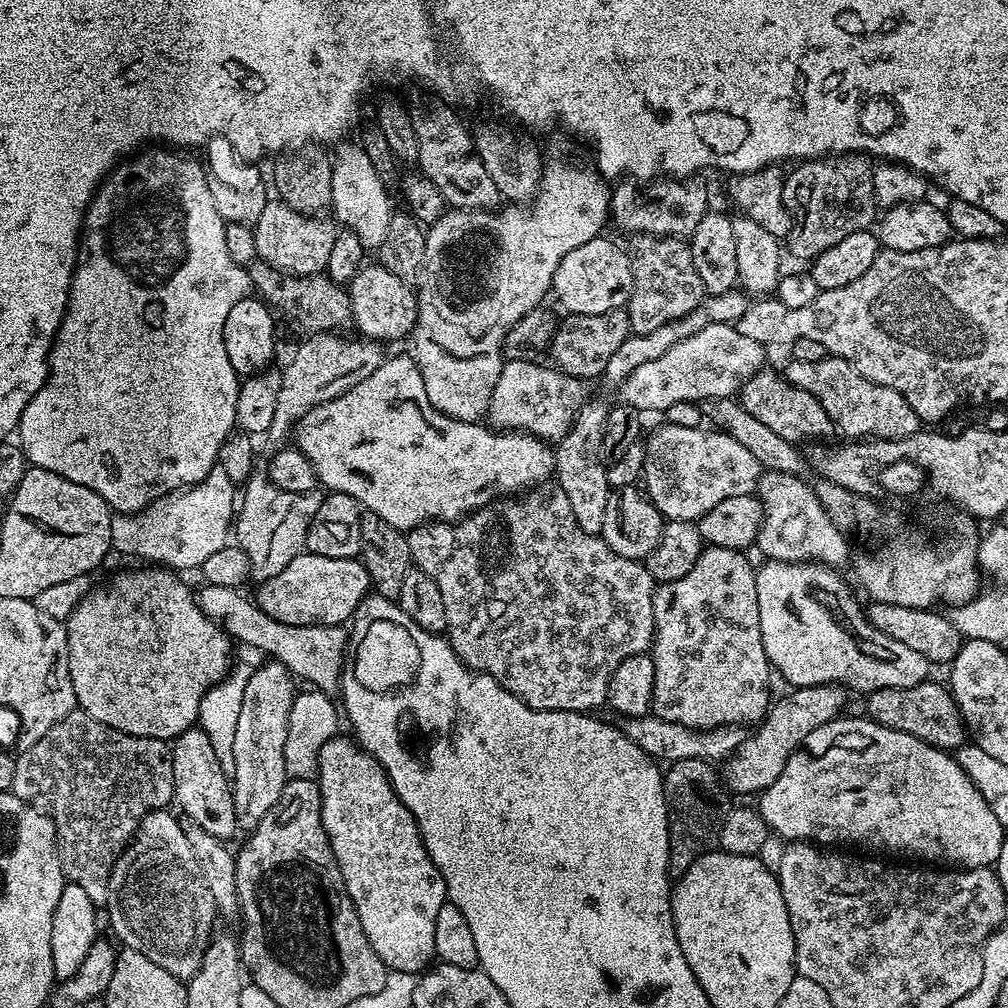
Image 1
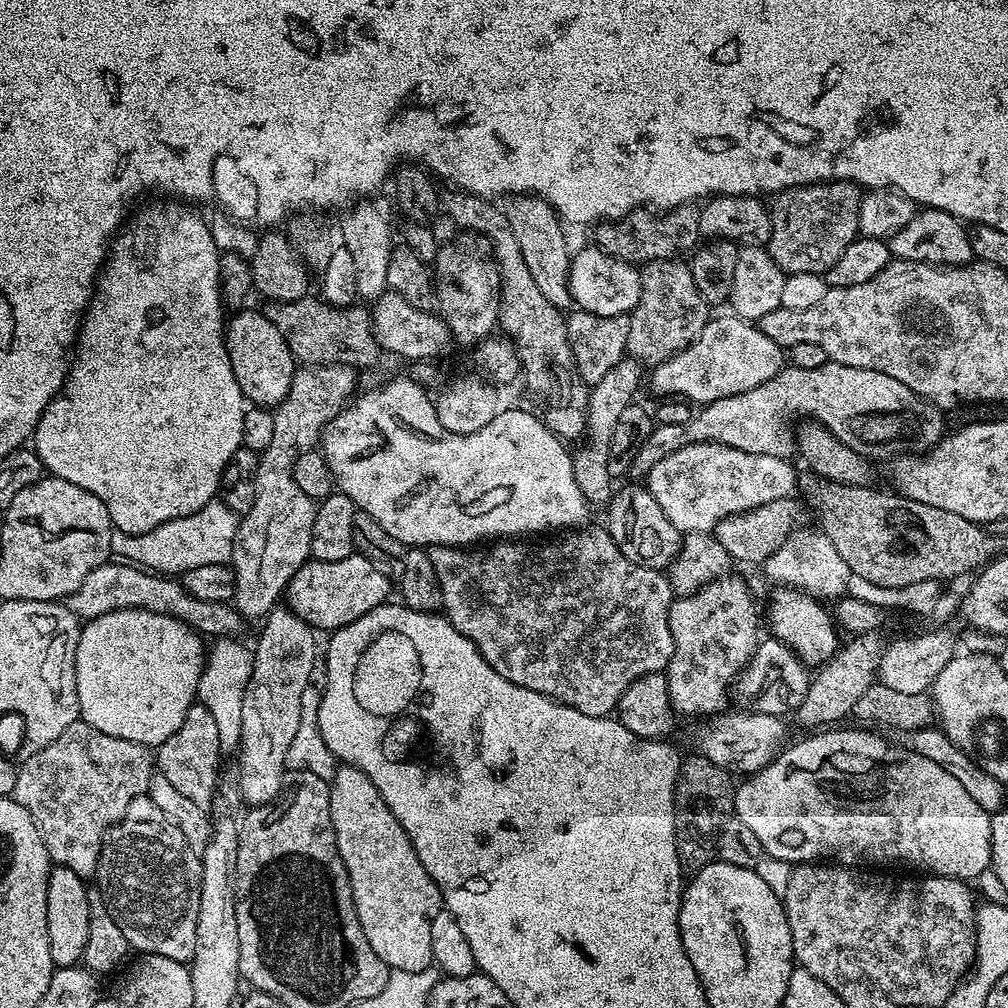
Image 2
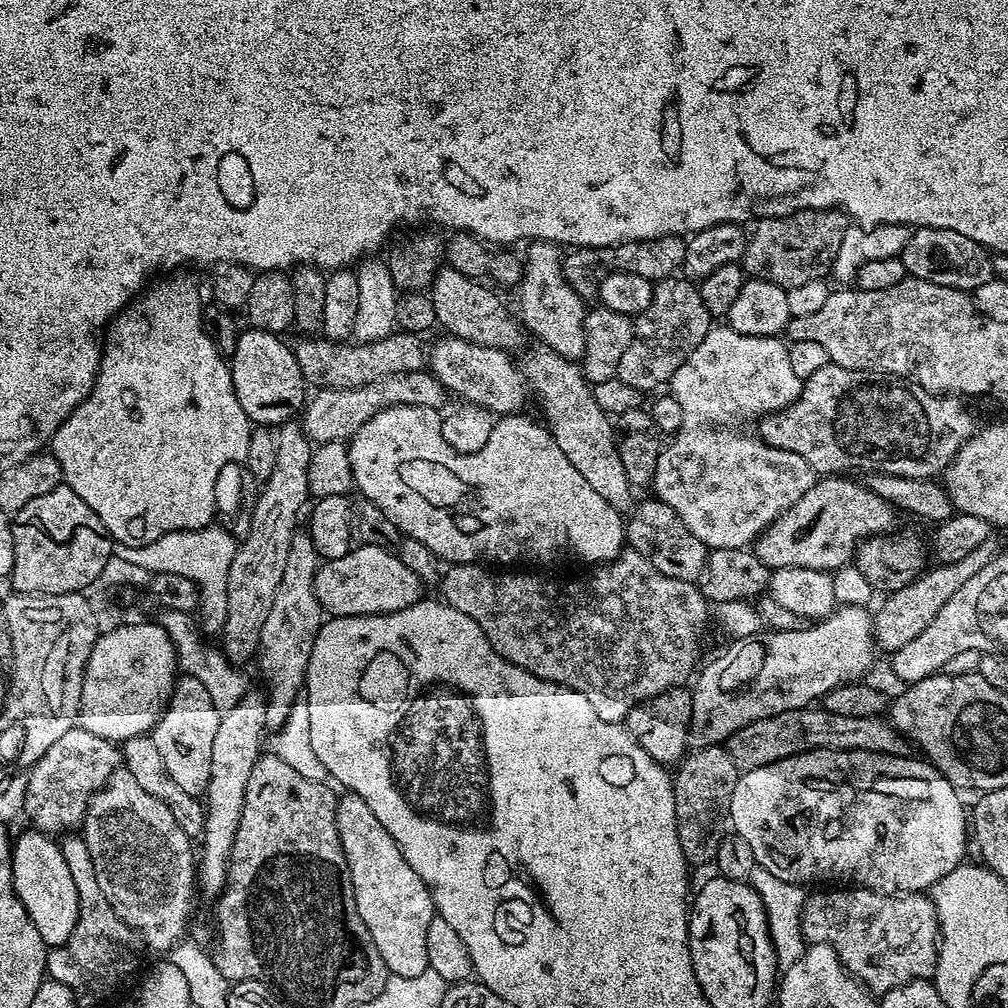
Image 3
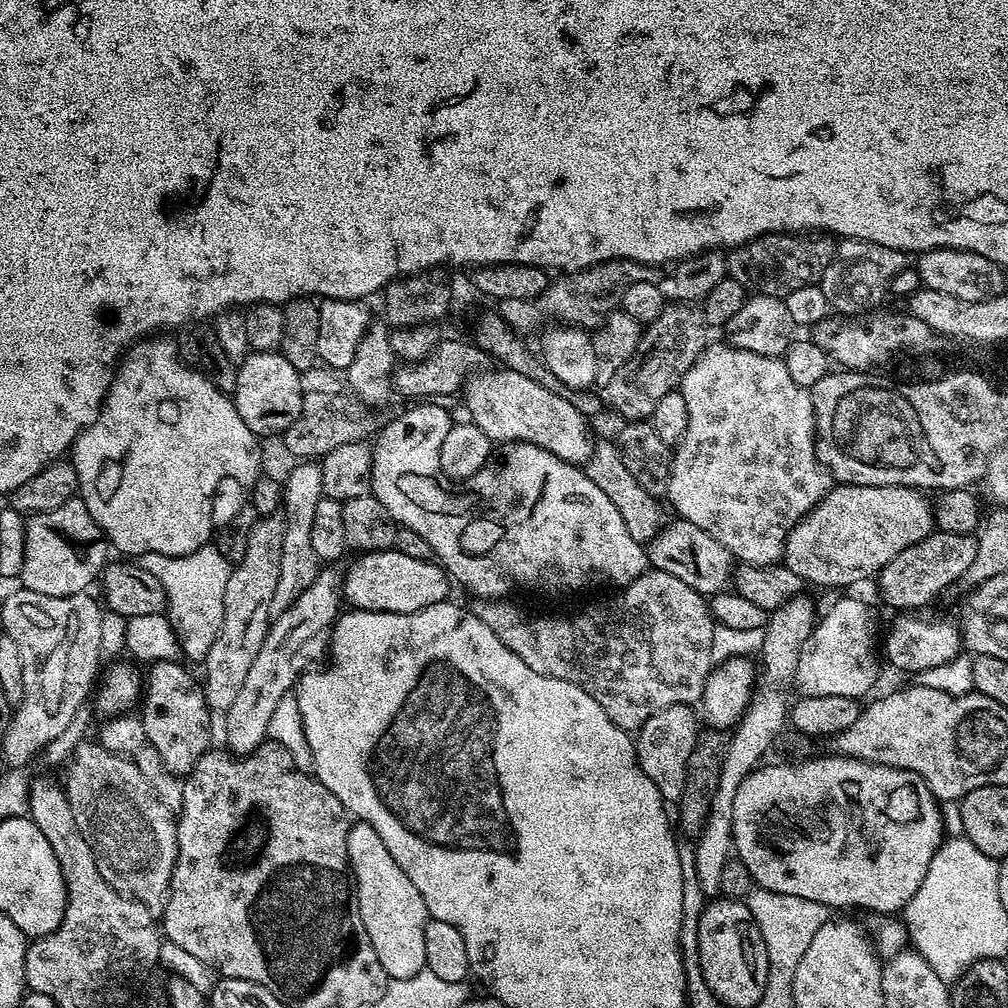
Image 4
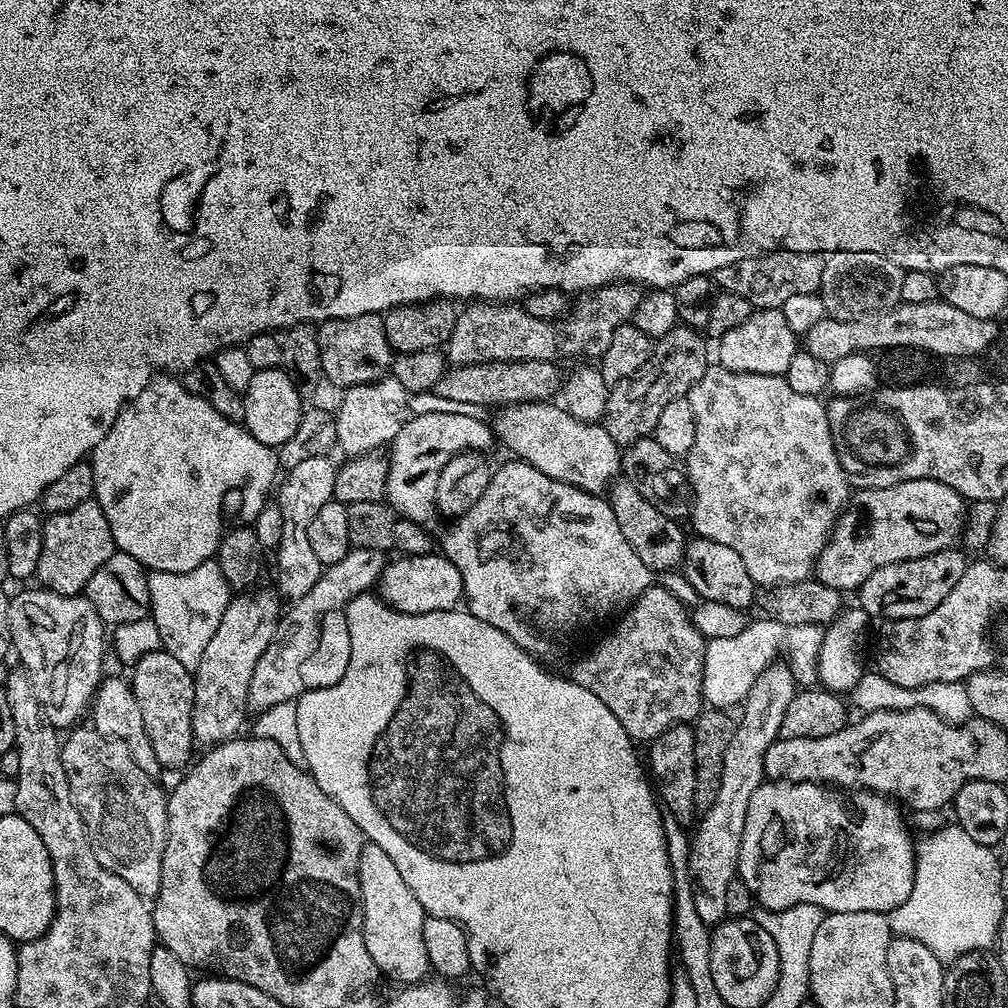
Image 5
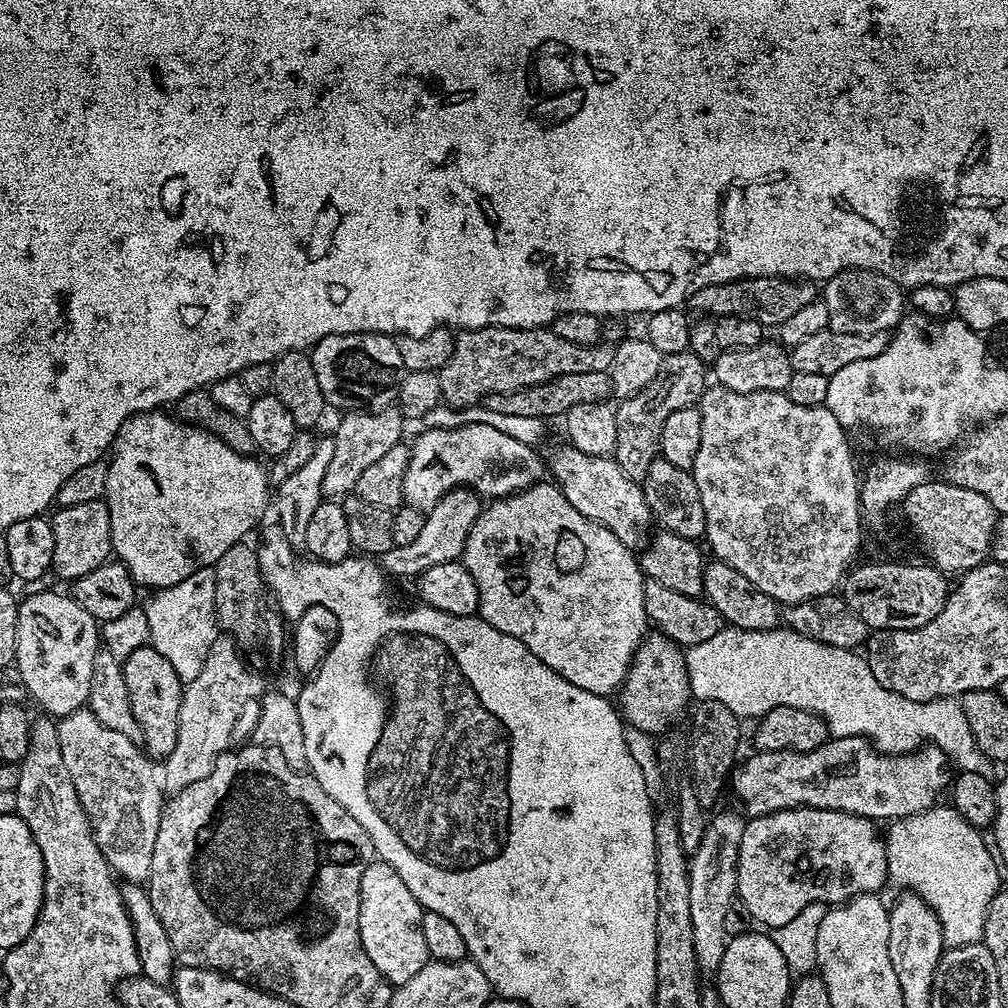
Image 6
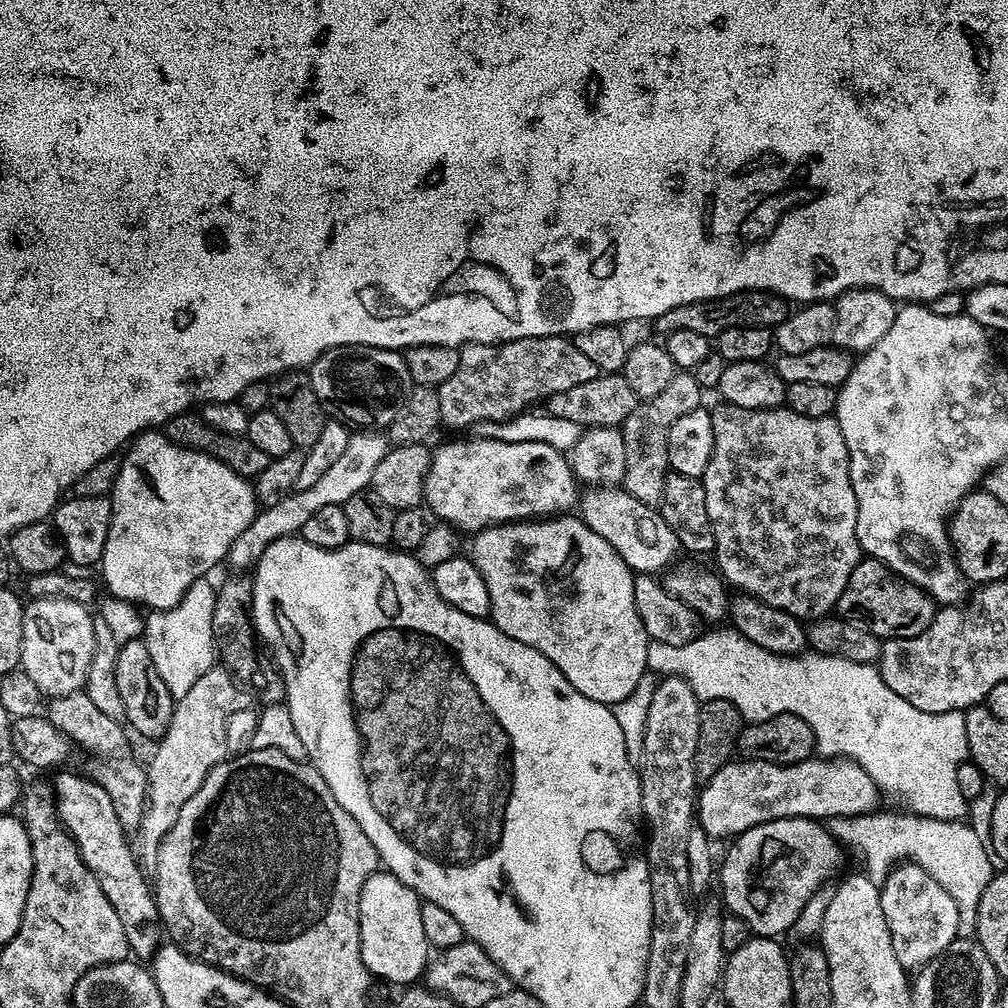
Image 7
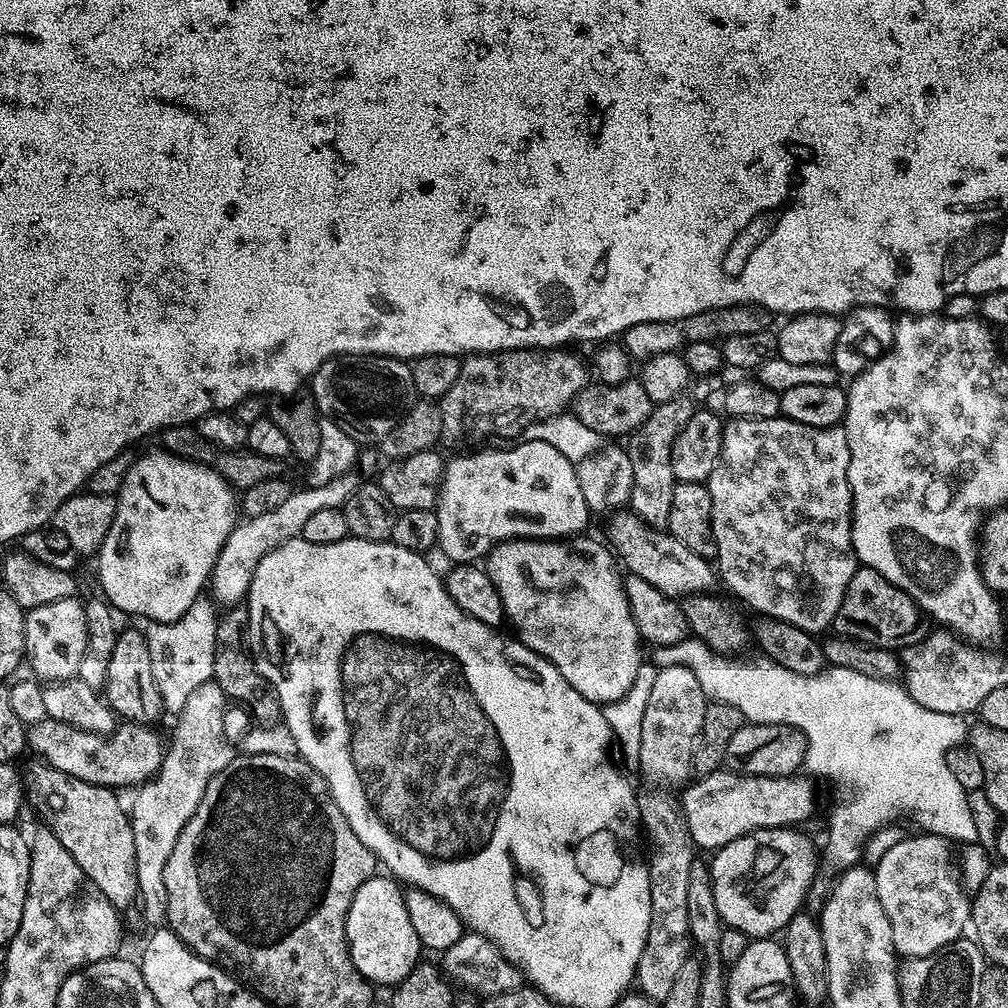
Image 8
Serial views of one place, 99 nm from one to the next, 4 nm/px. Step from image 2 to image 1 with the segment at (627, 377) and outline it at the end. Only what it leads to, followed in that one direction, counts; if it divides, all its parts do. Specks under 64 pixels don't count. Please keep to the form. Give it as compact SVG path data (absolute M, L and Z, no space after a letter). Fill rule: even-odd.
M736 288L728 291L726 294L707 295L703 303L696 308L695 312L676 319L674 322L666 323L650 334L629 335L626 342L618 346L617 353L607 363L603 375L605 381L608 380L614 386L621 385L638 366L664 356L674 345L680 343L680 341L684 341L688 337L696 336L708 324L734 324L736 321L743 319L745 313L748 311L749 303L749 297L743 291ZM589 403L578 413L573 427L556 448L557 485L569 499L575 521L584 533L599 535L606 502L612 489L608 485L607 465L604 461L604 429L607 428L609 409L600 404Z

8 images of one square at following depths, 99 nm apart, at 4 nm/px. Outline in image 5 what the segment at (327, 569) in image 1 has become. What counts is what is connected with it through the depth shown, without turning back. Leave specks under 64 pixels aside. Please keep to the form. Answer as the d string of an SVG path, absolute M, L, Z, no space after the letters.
M429 554L427 556L400 556L396 561L385 563L384 573L378 581L379 599L396 609L397 612L414 614L430 614L431 612L450 612L457 607L456 603L464 600L464 587L462 574L458 574L458 566L447 560L442 554Z

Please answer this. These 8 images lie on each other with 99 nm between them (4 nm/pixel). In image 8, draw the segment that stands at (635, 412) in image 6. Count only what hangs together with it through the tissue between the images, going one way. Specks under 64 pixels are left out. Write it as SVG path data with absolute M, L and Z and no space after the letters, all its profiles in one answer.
M687 395L674 398L665 404L657 404L653 407L650 418L646 418L638 431L627 437L626 451L630 466L634 466L630 508L641 523L653 530L664 530L668 527L670 502L674 499L674 486L677 483L672 469L672 451L682 426L690 422L693 411L693 401Z

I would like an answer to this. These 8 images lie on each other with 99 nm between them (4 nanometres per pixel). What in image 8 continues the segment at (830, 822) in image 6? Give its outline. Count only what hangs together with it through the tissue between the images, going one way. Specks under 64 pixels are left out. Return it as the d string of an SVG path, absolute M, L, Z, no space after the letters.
M791 827L763 828L751 832L749 836L734 838L734 842L715 849L713 856L716 857L710 860L714 906L727 927L744 932L749 938L768 938L783 930L792 915L801 911L803 904L800 903L812 884L816 868L803 838L796 832L799 831Z

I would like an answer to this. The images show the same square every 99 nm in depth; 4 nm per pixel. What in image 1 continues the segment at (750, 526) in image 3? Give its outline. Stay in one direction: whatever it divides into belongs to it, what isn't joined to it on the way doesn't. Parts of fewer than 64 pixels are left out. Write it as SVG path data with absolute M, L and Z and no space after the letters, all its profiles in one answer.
M667 422L661 425L661 428L656 428L649 434L648 440L646 436L642 484L649 500L665 519L694 522L726 498L747 496L757 491L757 484L762 473L760 463L754 458L754 454L750 454L750 450L738 446L734 438L730 438L719 430L704 432L703 427L687 428Z

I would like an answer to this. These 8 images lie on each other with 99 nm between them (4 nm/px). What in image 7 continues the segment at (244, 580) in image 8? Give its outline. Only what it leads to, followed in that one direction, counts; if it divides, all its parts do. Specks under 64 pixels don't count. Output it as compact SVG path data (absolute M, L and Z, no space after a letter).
M353 431L348 437L346 450L340 455L338 462L334 462L334 466L330 466L330 470L326 470L326 474L322 474L322 478L318 478L318 482L314 482L308 488L293 491L291 496L282 498L282 502L278 502L274 506L261 507L257 511L250 526L246 526L246 530L242 530L242 534L238 534L238 538L234 538L226 557L227 563L232 563L236 567L233 569L236 570L251 569L260 561L260 556L267 544L283 536L297 535L300 528L306 526L306 522L309 520L310 514L314 514L314 510L318 510L321 506L344 504L350 497L361 495L371 485L373 471L377 468L378 462L385 457L389 447L389 441L383 431Z

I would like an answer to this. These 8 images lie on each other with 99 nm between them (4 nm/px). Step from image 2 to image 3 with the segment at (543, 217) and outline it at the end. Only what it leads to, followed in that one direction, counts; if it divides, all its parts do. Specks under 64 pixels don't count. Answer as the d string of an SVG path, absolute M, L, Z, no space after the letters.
M534 240L522 253L523 276L518 285L520 314L527 331L533 332L545 347L565 360L579 361L584 355L584 313L586 302L568 285L564 276L562 252L547 240Z

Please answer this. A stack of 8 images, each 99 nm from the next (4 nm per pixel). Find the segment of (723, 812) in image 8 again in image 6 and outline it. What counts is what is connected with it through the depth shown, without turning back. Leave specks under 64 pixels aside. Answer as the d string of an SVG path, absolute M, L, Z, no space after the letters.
M838 736L828 739L822 746L818 746L818 750L809 752L753 751L751 755L730 777L730 788L736 791L736 796L740 799L739 807L749 817L765 816L787 808L817 808L849 812L877 822L895 822L905 816L928 811L939 801L936 799L939 798L940 791L943 788L945 791L950 784L950 761L944 751L935 746L921 746L914 752L903 754L881 754L872 747L872 741L862 736Z

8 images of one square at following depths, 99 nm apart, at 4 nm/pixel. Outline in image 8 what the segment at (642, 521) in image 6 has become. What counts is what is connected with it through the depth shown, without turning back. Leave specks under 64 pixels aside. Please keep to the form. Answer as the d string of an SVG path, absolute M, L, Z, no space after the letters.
M631 510L617 515L615 520L616 525L610 532L610 548L618 557L619 563L628 567L627 571L631 575L650 582L650 586L673 598L707 593L711 589L708 587L714 582L717 583L718 576L713 565L703 556L694 554L694 550L686 550L686 546L682 546L678 538L668 535L667 531L653 530L645 526Z

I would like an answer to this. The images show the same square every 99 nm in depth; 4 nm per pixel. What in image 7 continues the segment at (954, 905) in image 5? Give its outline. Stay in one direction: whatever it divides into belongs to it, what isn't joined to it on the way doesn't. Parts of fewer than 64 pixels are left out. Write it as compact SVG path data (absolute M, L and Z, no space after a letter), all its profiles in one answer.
M873 810L867 816L833 816L827 821L826 827L843 845L860 844L861 850L864 851L864 864L868 867L865 868L867 875L877 882L883 881L897 862L911 862L922 866L922 870L926 870L926 874L930 874L930 878L934 878L938 882L938 886L942 886L942 890L946 890L946 894L950 894L950 898L954 898L960 915L961 933L971 933L976 927L976 911L978 902L982 898L982 890L986 890L986 886L994 874L994 867L992 868L994 860L985 841L984 844L980 841L979 834L968 825L968 822L926 818L907 810L880 811Z

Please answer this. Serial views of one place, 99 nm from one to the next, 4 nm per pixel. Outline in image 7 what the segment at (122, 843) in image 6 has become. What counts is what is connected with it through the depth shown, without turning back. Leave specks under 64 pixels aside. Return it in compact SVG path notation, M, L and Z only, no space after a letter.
M82 690L65 696L51 697L46 704L46 715L49 722L75 747L77 744L78 747L93 752L100 759L100 764L94 765L92 772L90 771L91 779L100 784L102 790L106 790L106 794L110 794L114 810L118 810L118 818L124 829L139 829L148 794L148 773L143 763L136 764L131 750L127 748L129 733L125 725L102 714L102 710L98 710L98 706L94 706L94 702L90 702L90 698Z

